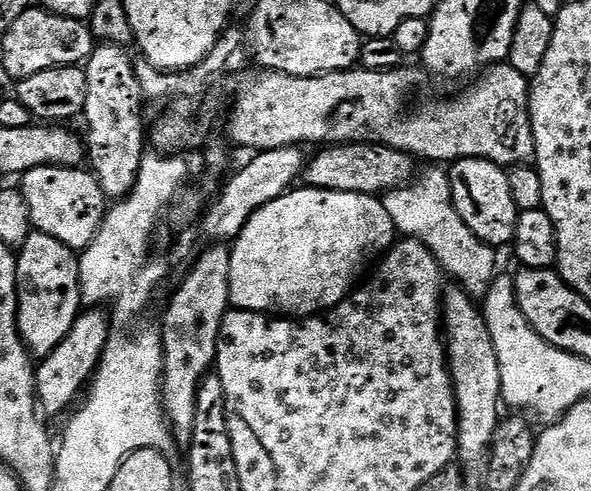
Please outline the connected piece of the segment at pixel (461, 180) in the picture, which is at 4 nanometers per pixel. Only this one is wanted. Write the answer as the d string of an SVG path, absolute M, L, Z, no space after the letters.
M463 158L447 167L453 206L458 216L465 221L470 232L493 248L507 247L516 230L517 209L514 196L510 196L508 170L481 158Z

